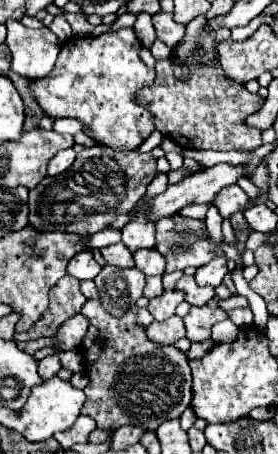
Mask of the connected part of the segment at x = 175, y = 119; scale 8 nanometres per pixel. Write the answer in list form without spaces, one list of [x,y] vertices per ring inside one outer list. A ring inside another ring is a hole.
[[[196,17],[186,31],[182,45],[176,47],[176,55],[188,59],[190,55],[190,77],[188,81],[180,83],[174,79],[170,61],[156,63],[156,81],[152,87],[142,89],[138,95],[140,101],[154,113],[156,129],[178,143],[184,137],[188,147],[194,149],[214,149],[214,151],[230,151],[230,149],[254,149],[260,141],[260,131],[246,127],[244,119],[258,111],[262,105],[262,97],[252,95],[246,91],[244,85],[238,85],[224,77],[214,49],[214,35],[196,37],[200,35],[200,27],[206,23],[206,17]]]

